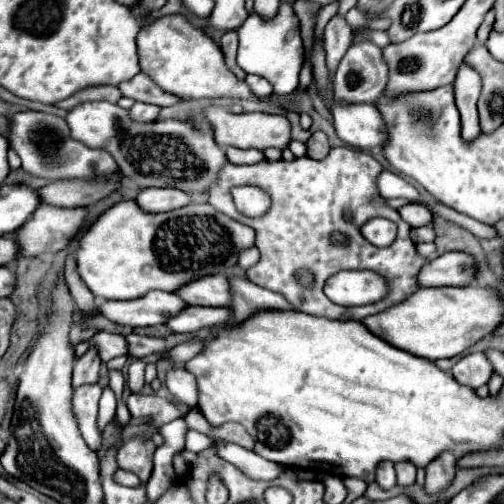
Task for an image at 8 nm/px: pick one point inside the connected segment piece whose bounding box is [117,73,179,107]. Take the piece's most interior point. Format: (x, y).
(141, 88)

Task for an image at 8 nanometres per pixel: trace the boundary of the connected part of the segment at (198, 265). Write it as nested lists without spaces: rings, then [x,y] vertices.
[[[121,201],[105,211],[81,237],[77,271],[91,293],[103,299],[137,299],[151,289],[175,293],[183,283],[207,275],[227,273],[237,265],[237,255],[249,249],[255,231],[211,207],[189,203],[167,213],[147,213],[135,201]]]

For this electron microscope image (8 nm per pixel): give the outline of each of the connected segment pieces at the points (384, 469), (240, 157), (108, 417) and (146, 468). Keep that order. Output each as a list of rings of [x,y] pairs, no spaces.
[[[387,461],[379,463],[379,467],[377,467],[377,483],[379,483],[383,489],[389,489],[389,487],[393,487],[393,485],[397,483],[393,463],[387,463]]]
[[[227,147],[225,149],[227,161],[235,163],[235,165],[253,165],[265,159],[265,155],[261,151],[255,149],[235,149],[235,147]]]
[[[111,389],[103,391],[103,397],[99,401],[99,431],[103,433],[105,427],[113,421],[115,417],[115,407],[117,407],[117,399],[115,393]]]
[[[131,437],[125,441],[117,453],[117,463],[121,469],[133,471],[139,475],[143,483],[149,481],[151,471],[153,471],[153,453],[155,453],[155,443],[145,437]]]

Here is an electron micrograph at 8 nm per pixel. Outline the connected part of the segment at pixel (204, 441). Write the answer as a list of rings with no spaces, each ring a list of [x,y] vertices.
[[[189,431],[187,433],[187,441],[185,441],[185,449],[187,451],[195,451],[195,453],[201,453],[205,451],[207,447],[211,445],[211,439],[199,431]]]

